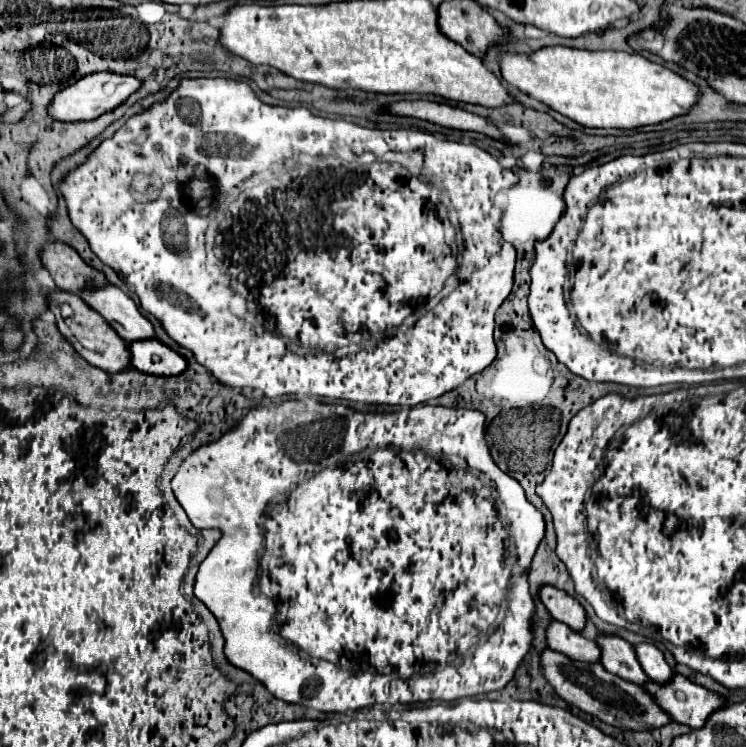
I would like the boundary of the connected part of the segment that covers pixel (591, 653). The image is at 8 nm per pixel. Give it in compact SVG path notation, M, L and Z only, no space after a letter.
M550 619L546 629L546 639L550 649L556 649L576 661L596 661L598 649L594 641L584 639L578 631L572 631L568 625Z

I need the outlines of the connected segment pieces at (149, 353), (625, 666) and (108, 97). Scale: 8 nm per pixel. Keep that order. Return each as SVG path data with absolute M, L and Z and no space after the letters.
M138 339L128 343L130 367L148 375L180 375L186 359L156 339Z
M600 633L596 643L600 647L600 663L606 671L636 685L644 685L648 681L648 675L640 669L634 647L628 645L628 641L614 633Z
M90 73L76 83L64 87L62 91L54 93L48 103L48 115L58 121L80 121L80 119L96 119L104 111L114 109L120 105L130 93L134 93L140 87L140 81L130 75L118 75L118 73Z

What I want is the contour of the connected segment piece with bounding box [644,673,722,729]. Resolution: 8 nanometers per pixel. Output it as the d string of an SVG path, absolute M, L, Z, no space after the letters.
M680 673L672 675L672 681L668 681L666 685L648 681L644 689L652 695L656 705L660 705L660 709L674 721L690 725L694 729L702 727L708 719L708 713L722 705L722 697L718 693L692 683Z

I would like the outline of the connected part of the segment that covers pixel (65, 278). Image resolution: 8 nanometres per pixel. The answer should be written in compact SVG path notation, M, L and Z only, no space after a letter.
M52 241L42 247L40 253L42 265L50 271L52 279L56 281L56 287L62 291L74 291L78 293L80 287L88 281L106 283L104 275L88 267L80 255L66 243Z

